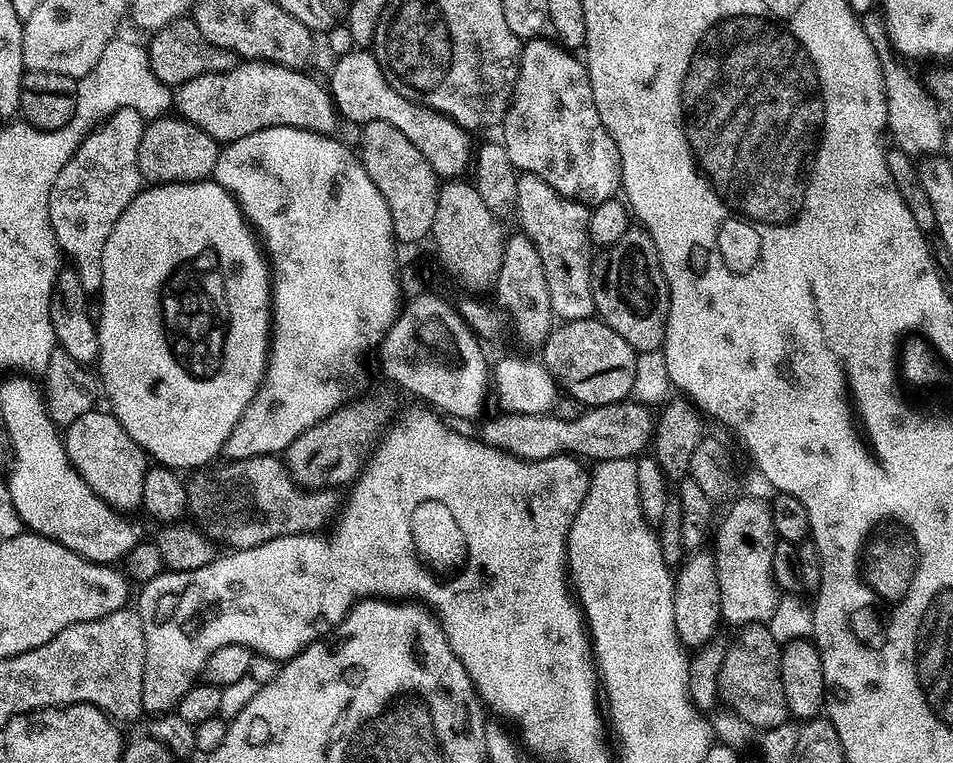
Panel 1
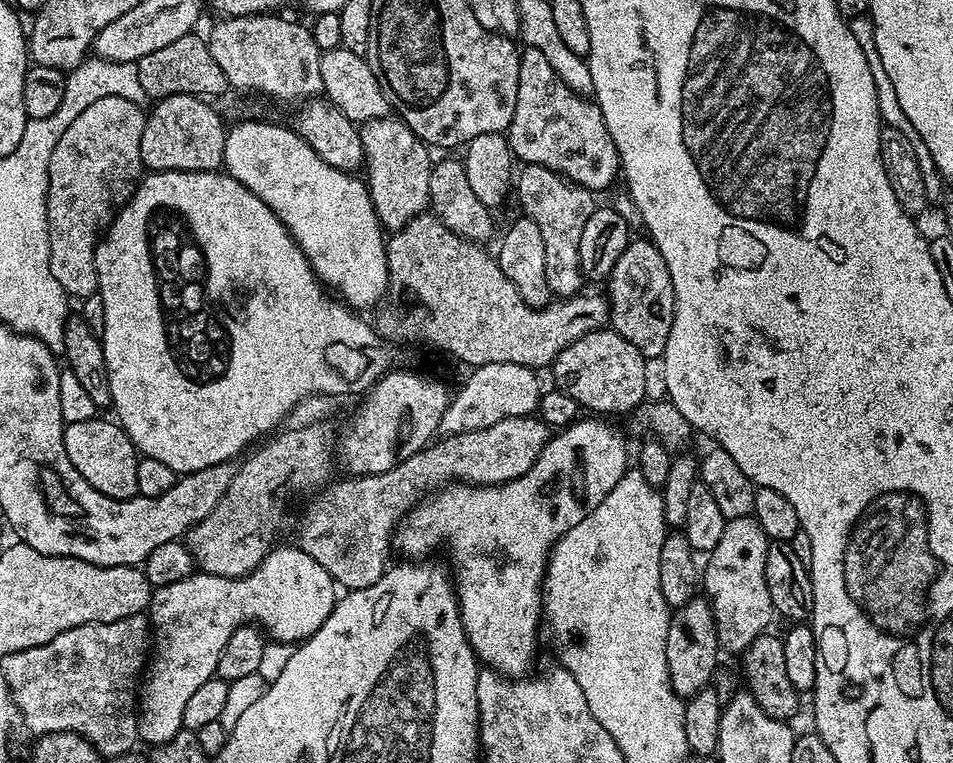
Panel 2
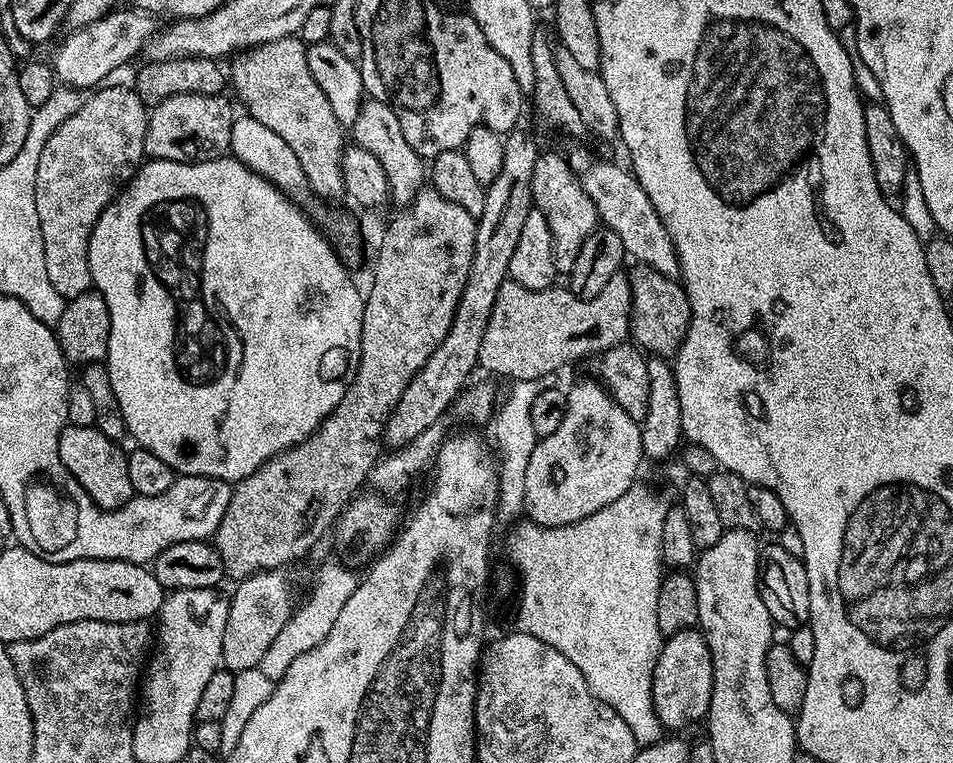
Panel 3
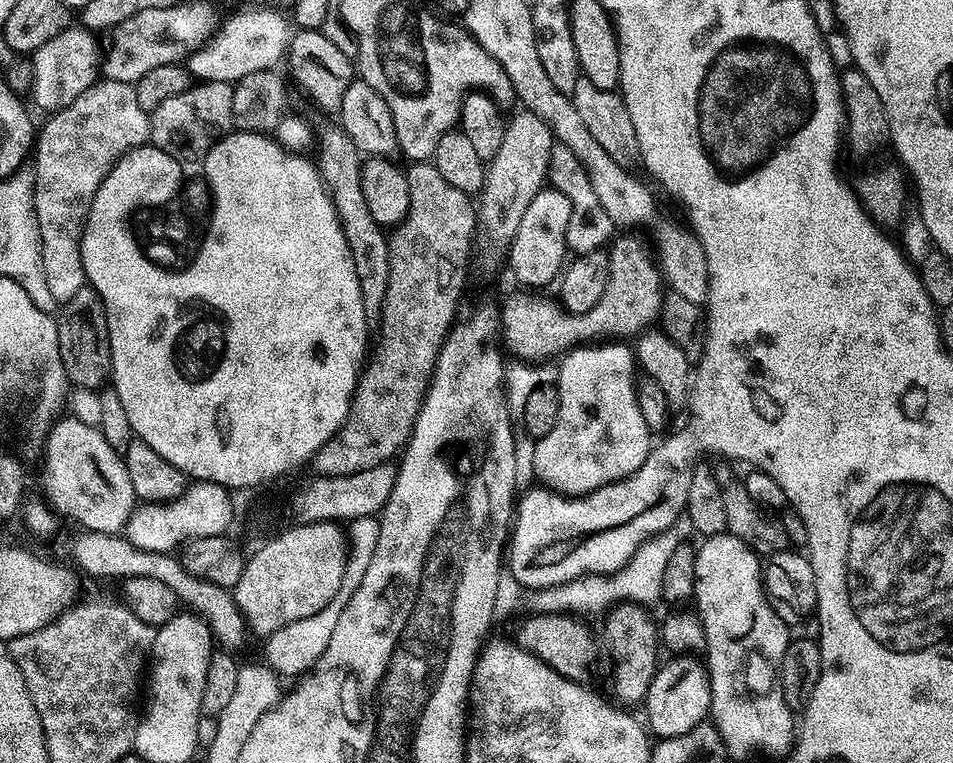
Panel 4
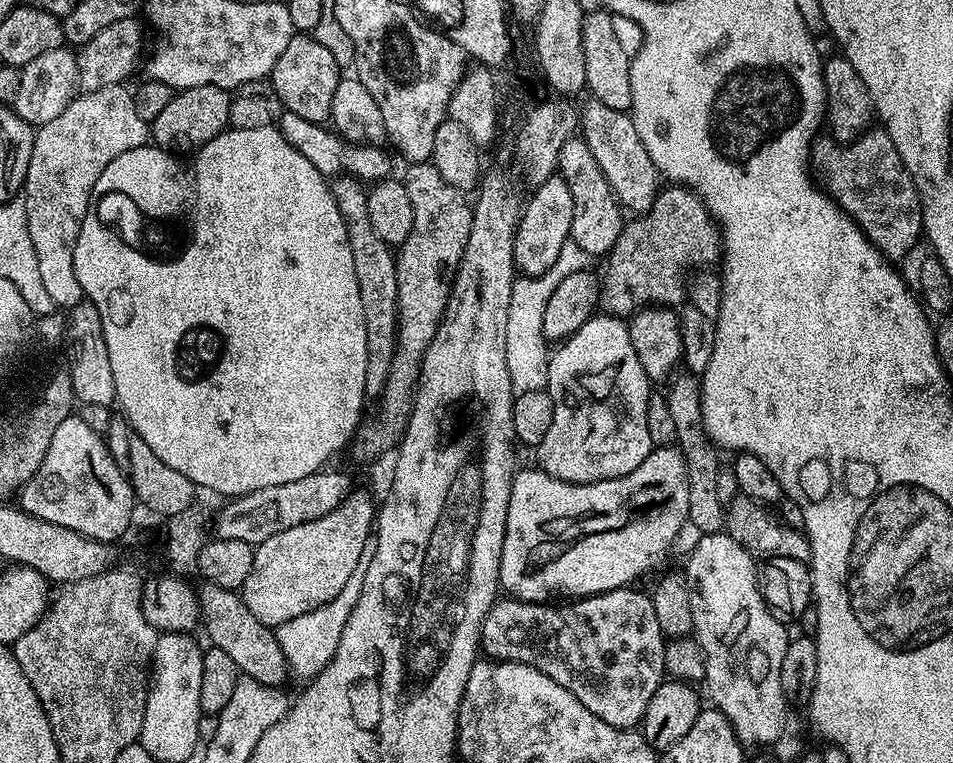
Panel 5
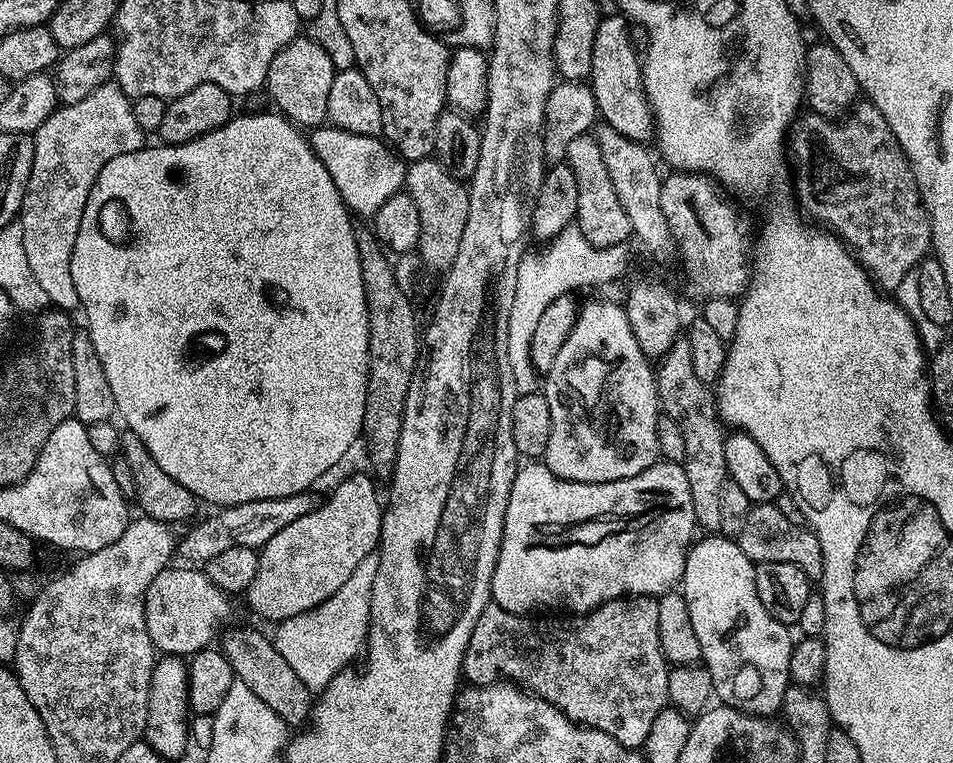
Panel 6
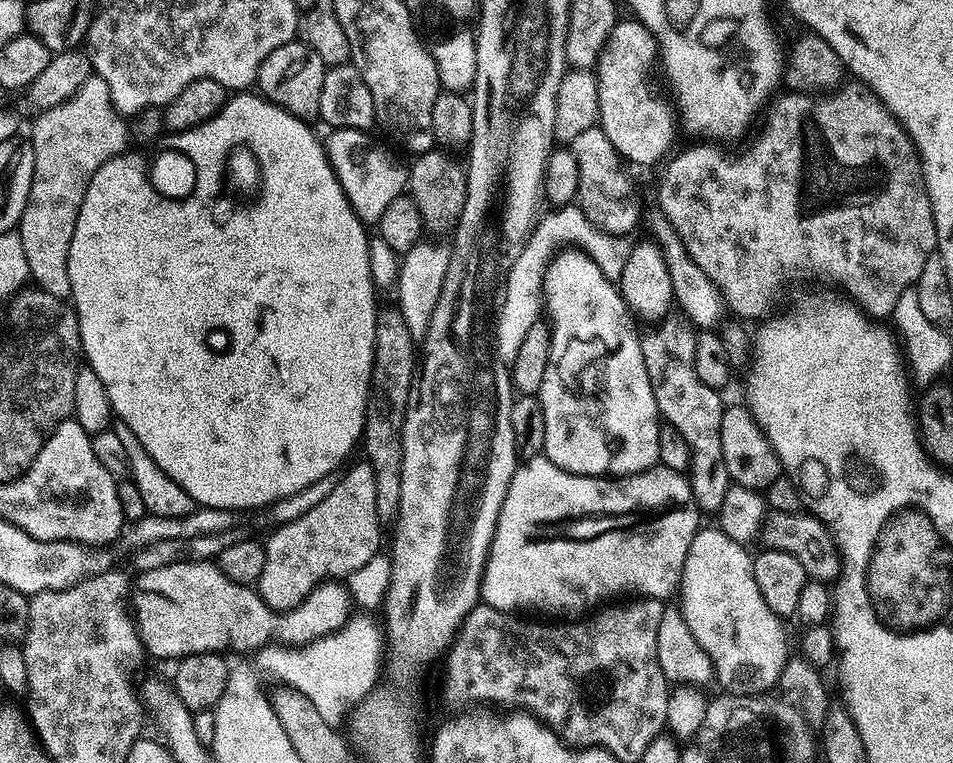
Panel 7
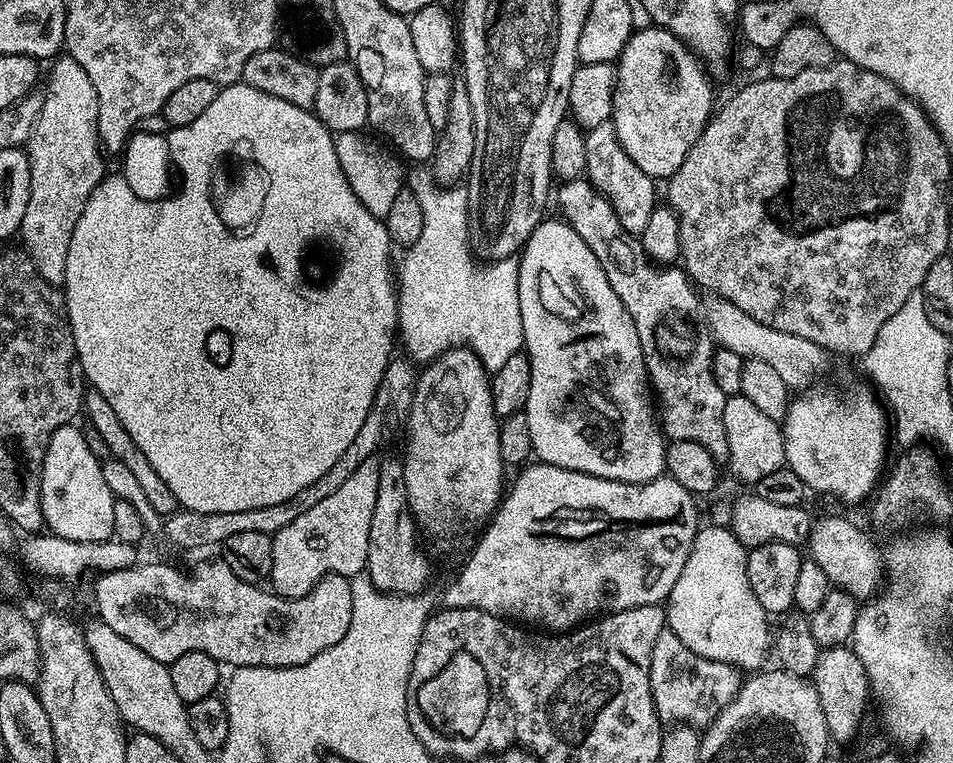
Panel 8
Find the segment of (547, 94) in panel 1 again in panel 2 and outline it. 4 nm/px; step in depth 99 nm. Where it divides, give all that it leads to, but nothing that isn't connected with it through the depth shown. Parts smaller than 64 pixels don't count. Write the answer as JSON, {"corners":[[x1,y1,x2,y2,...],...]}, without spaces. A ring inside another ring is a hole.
{"corners":[[524,48,520,52,518,102,514,102,514,118,506,135,513,157,521,165,546,166,593,194,600,194,603,188,610,187,621,175,620,155,606,130,606,122,602,118,599,106,591,99,579,96,574,90,570,90,570,86,566,86,566,82,562,82,562,78,554,74,554,66,546,62,545,56,539,50]]}

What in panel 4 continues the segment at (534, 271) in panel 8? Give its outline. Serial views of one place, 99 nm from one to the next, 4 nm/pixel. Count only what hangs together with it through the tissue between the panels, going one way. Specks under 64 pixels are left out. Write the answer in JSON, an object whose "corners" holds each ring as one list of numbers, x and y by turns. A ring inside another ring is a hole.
{"corners":[[600,342,595,346,581,346,571,349,560,362,560,373,554,377,558,390,558,422,554,430,550,430,550,434,535,441,532,449,532,472,549,492,559,493,565,498,575,498,597,492,607,484,634,474,634,470,638,470,638,466,646,462,648,453,654,447,654,440,648,437,648,423,638,410,634,375,632,376,634,352,627,343]]}

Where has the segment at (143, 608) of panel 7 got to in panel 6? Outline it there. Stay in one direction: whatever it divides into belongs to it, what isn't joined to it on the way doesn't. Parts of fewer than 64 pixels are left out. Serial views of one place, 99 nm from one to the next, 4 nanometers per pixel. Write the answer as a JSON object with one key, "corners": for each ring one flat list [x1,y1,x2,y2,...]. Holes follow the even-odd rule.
{"corners":[[169,566,162,569,154,578,154,582,150,582,144,599,146,630,150,630,152,643,161,653,181,658,190,658,196,652,209,647,215,641,212,639,215,638,216,631,217,636,221,631,220,624,227,625,229,623,227,620,232,616,232,604,228,601,231,600,229,593,218,590,218,586,214,586,214,582,210,582,210,578,199,567,188,567,192,568]]}

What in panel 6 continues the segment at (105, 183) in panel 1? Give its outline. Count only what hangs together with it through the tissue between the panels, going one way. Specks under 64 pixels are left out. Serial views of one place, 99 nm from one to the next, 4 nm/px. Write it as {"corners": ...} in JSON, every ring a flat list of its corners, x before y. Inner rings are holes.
{"corners":[[99,84,86,98,57,107,32,136,34,158,18,223,30,270,38,278,38,286,42,286,49,305,61,312,72,314,80,308,70,262,74,242,78,242,78,226,82,226,86,202,98,174,102,174,102,166,110,158,118,158,118,154,130,154,145,147,146,133,135,121,132,105,119,84]]}

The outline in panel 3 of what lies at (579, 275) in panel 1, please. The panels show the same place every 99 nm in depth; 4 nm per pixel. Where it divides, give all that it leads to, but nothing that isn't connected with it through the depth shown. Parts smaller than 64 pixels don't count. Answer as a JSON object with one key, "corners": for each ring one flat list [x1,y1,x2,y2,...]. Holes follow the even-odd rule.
{"corners":[[541,151,537,155,532,178,532,203,538,210,542,210,542,214,546,214,546,222,550,222,557,273,571,273,578,258,578,250,582,250,582,242,586,242,586,238,590,238,598,226,598,217,594,202,590,202,590,194,586,194,580,177,561,153,559,156,556,152]]}

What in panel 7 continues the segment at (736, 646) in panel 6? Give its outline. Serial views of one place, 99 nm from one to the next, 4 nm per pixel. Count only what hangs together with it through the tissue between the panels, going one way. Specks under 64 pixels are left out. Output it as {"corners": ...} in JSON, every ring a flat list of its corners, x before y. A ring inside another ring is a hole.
{"corners":[[719,526,701,527,686,550,686,562,678,585,678,607,690,626,690,634,706,650,714,669,714,680,721,684,723,691,737,696,764,694,775,689,780,682,780,675,790,655,788,636,784,633,785,621,766,606,762,593,758,591,758,582,754,582,752,556,743,544,734,542]]}

